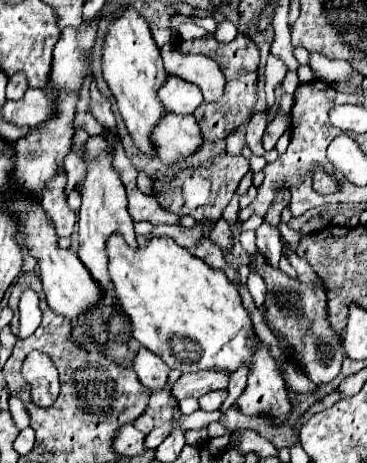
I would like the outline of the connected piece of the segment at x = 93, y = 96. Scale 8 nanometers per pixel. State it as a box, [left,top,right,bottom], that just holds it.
[90,80,116,132]

